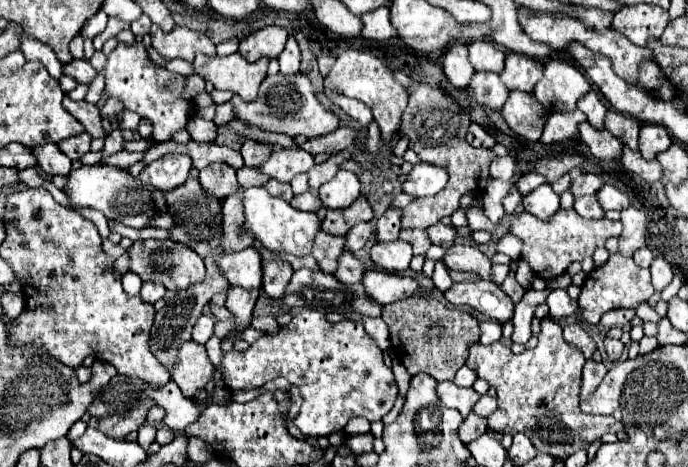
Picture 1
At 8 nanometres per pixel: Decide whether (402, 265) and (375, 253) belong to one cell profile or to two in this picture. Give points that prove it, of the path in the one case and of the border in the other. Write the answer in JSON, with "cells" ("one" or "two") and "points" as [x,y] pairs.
{"cells":"one","points":[[387,257]]}

